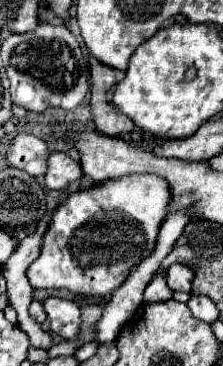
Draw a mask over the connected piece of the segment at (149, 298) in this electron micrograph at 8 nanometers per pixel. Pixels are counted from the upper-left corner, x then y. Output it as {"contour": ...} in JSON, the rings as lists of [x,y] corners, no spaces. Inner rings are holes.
{"contour":[[[166,272],[158,274],[146,288],[144,292],[144,302],[146,304],[154,304],[154,302],[164,302],[164,300],[170,300],[172,298],[172,290],[168,288],[166,284]]]}

